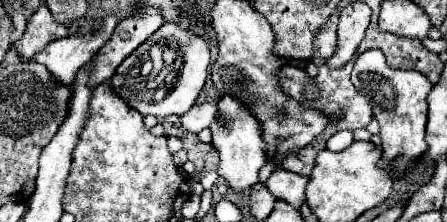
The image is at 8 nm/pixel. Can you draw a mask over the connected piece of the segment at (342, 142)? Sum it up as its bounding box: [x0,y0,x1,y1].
[328,130,354,150]

